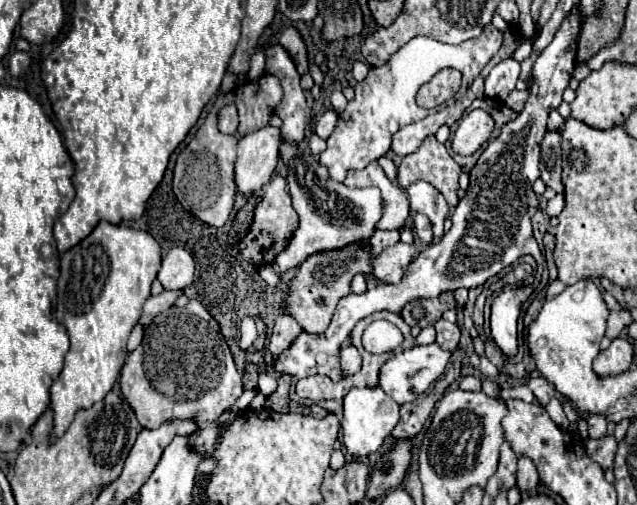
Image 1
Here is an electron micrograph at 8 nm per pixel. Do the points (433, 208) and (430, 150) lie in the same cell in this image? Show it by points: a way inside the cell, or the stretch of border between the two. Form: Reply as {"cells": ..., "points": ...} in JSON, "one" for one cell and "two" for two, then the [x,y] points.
{"cells":"two","points":[[405,189],[417,181],[427,181],[427,183],[431,183],[433,187],[436,187],[443,194],[451,209]]}

